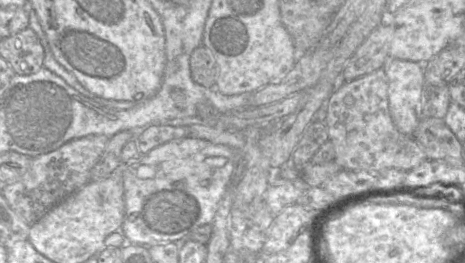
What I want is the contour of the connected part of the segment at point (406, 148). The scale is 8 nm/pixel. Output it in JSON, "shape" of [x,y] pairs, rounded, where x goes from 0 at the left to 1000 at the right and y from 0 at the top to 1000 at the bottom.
{"shape":[[[826,259],[757,308],[729,312],[695,407],[705,532],[720,563],[718,612],[735,646],[813,654],[849,639],[880,650],[920,608],[897,536],[860,506],[845,468]]]}

